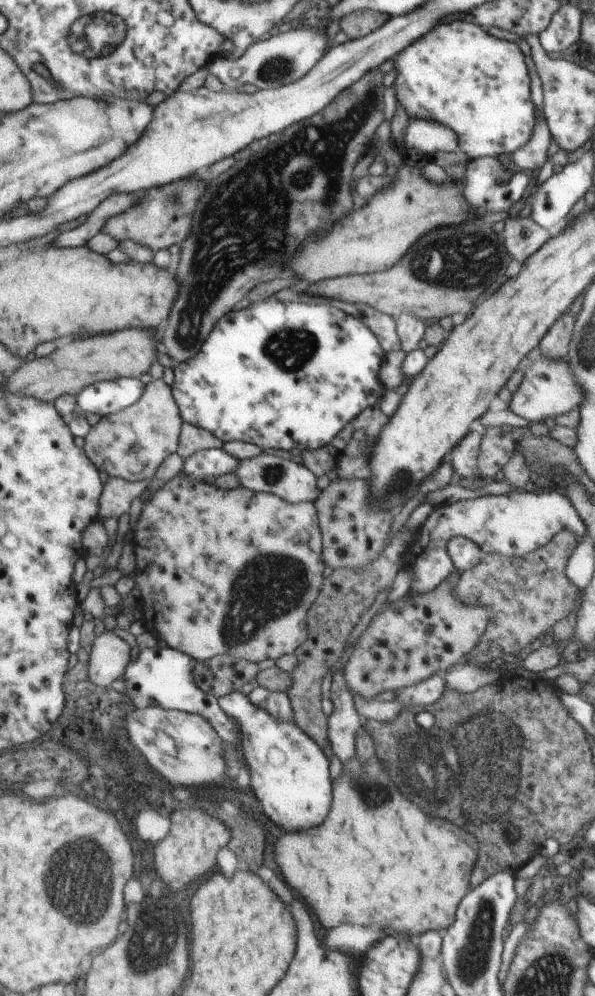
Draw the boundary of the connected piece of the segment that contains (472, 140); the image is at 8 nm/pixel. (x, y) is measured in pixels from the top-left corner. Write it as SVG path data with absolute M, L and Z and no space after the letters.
M472 22L440 24L402 50L387 64L396 69L393 86L397 104L412 119L428 119L452 128L458 137L458 150L474 159L504 158L528 142L535 125L535 104L525 56L515 42L497 38Z

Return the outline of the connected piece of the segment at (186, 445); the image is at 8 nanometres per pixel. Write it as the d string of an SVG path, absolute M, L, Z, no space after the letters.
M183 423L180 436L178 437L178 448L176 448L176 452L180 455L180 458L186 460L198 451L222 449L224 445L223 441L216 438L211 432L208 432L208 430Z

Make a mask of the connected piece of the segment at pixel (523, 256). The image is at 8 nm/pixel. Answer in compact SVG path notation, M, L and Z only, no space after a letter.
M530 215L505 220L504 246L520 264L542 248L553 233L540 226Z

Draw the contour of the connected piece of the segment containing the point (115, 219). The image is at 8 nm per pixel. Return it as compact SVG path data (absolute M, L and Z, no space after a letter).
M191 175L179 181L172 181L167 185L146 189L143 195L124 212L110 217L104 223L100 232L110 234L116 242L134 240L140 246L146 246L156 253L160 249L167 249L174 244L182 244L194 228L194 214L198 202L207 192L210 183Z

